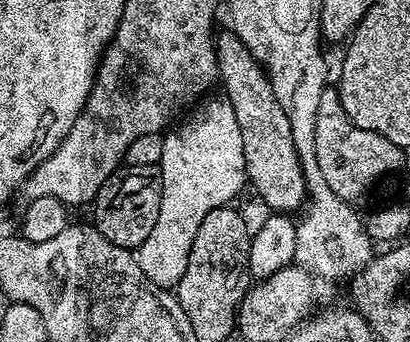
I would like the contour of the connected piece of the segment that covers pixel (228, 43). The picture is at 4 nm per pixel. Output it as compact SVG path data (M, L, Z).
M225 29L217 31L214 51L218 61L220 86L226 89L224 97L230 102L239 124L249 185L254 185L267 211L301 211L306 201L306 181L296 156L296 144L292 144L292 128L288 124L288 116L284 116L284 108L276 104L270 79L244 40L240 40L233 29Z

